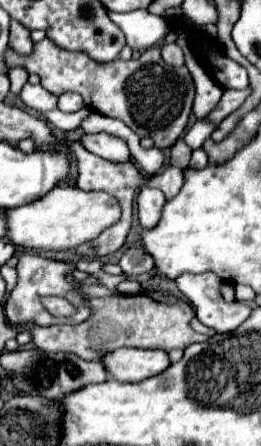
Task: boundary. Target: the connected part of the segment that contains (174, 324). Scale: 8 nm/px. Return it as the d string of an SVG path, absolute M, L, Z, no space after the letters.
M128 295L128 297L104 297L92 301L94 315L80 325L52 325L34 327L34 345L48 353L76 353L86 361L98 361L106 353L118 347L140 347L140 349L186 349L192 343L206 341L206 335L196 333L190 321L196 317L194 309L188 307L184 299L174 305L164 305L148 295Z

